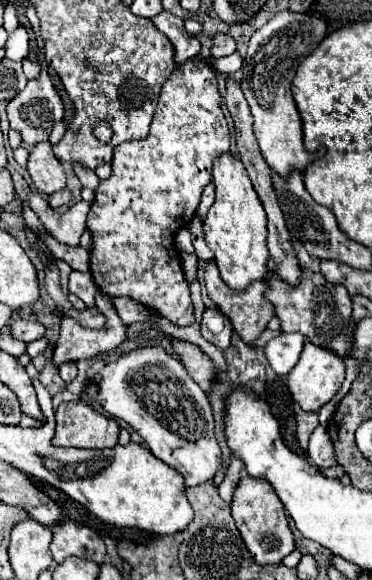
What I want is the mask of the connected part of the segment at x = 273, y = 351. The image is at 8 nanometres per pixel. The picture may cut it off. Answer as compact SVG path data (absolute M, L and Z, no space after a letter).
M281 332L273 340L269 340L269 344L265 346L265 356L279 376L289 374L291 368L297 364L299 354L303 350L303 342L305 338L299 332Z

